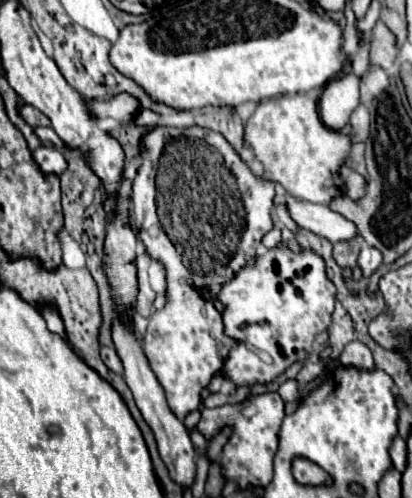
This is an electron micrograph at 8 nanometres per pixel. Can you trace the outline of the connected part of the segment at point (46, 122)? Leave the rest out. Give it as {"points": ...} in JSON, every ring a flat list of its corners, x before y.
{"points":[[26,103,18,105,18,113,30,127,38,127,38,125,50,127,50,119,44,113,38,113,38,109,34,109,32,105,26,105]]}

